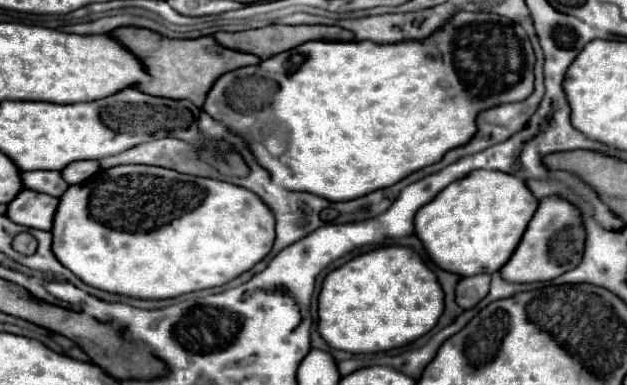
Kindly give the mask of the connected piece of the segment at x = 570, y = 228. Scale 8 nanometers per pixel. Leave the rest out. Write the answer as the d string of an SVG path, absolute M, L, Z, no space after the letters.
M554 195L540 201L538 211L534 213L528 229L516 247L510 261L500 269L502 277L512 283L534 283L534 281L550 281L558 275L574 269L584 255L586 229L582 223L582 213L570 201Z

